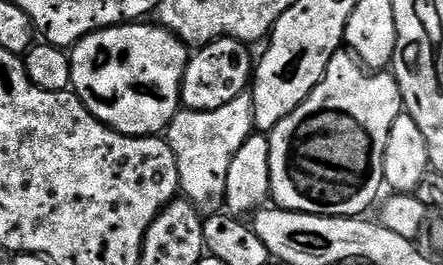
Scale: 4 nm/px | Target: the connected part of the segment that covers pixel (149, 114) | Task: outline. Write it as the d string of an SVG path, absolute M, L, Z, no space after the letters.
M129 22L127 24L118 24L114 28L103 28L97 32L91 32L88 36L83 36L80 41L72 45L70 49L70 59L72 61L72 87L71 91L84 105L102 121L103 124L122 133L123 136L155 136L163 133L168 127L168 123L176 117L176 113L181 111L180 91L182 90L182 78L184 71L190 59L189 45L183 44L174 33L167 32L155 22Z

